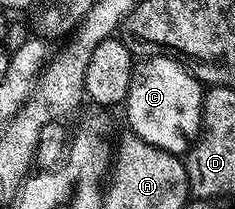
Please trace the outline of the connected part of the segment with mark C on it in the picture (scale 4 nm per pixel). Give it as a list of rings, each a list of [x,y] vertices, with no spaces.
[[[147,56],[142,61],[133,72],[125,103],[130,133],[170,154],[186,155],[203,127],[204,83],[172,58]]]

